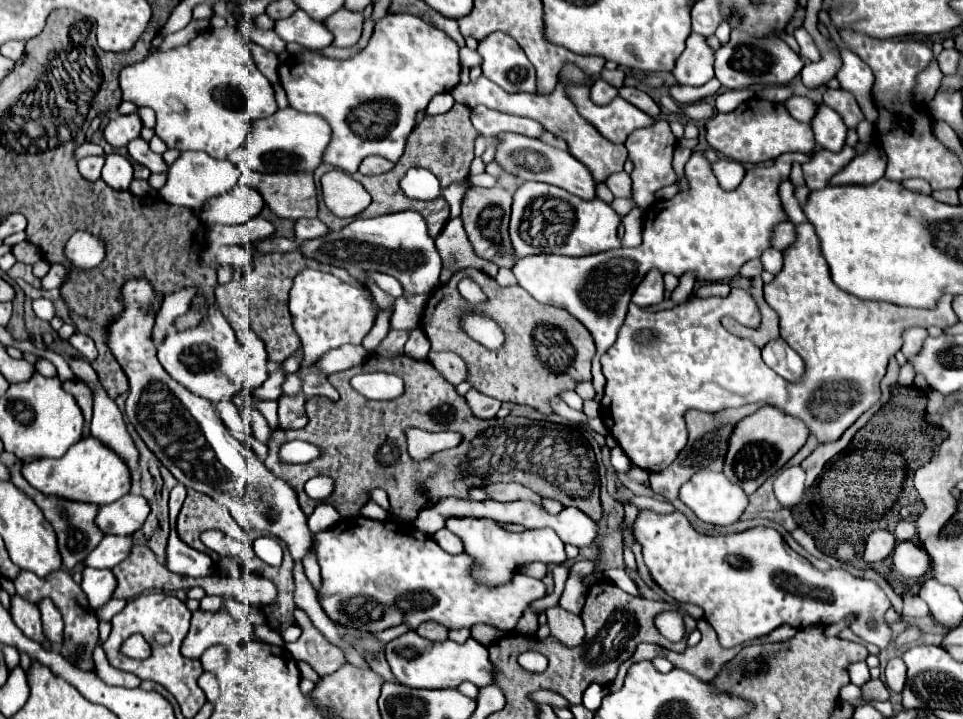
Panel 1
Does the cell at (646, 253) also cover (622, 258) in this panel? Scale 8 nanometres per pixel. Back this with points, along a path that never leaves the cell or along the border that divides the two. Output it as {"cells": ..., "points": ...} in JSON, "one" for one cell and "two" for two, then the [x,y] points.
{"cells":"one","points":[[641,259],[631,253]]}

